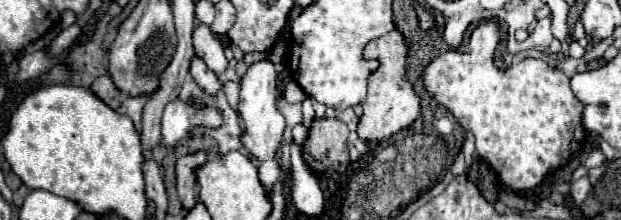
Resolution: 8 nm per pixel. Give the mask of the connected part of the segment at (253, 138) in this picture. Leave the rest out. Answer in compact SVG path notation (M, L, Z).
M259 61L253 63L245 77L241 79L241 101L239 101L239 117L245 125L245 131L241 135L241 143L247 147L247 151L259 161L259 181L267 193L267 197L273 197L273 187L281 179L281 165L277 163L277 149L281 147L283 131L285 131L285 117L277 109L277 73L271 61Z

